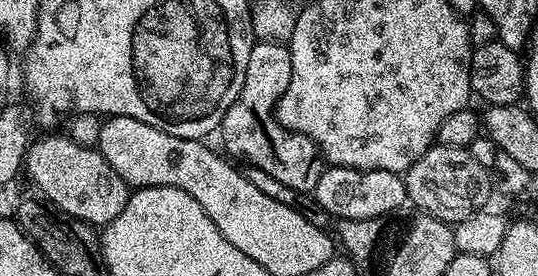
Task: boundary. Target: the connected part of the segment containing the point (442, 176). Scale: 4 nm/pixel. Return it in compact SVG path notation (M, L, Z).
M434 144L409 167L405 174L407 200L420 214L427 214L448 223L463 221L467 216L482 210L493 196L493 177L477 159L473 159L470 148L449 147Z

